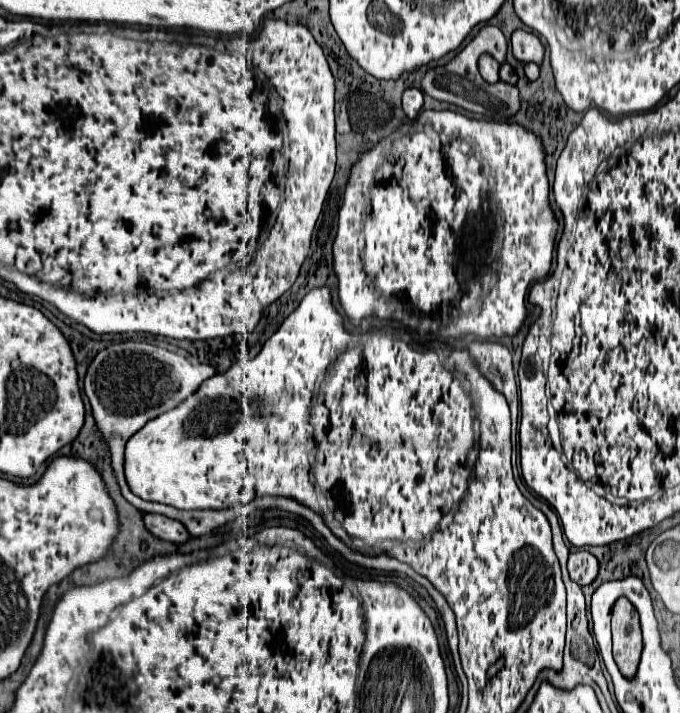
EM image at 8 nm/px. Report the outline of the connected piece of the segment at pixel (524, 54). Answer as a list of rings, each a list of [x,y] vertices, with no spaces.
[[[515,30],[511,36],[511,50],[513,50],[513,56],[521,62],[541,64],[543,60],[543,44],[533,32]]]

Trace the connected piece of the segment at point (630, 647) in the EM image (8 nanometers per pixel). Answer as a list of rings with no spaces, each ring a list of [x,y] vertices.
[[[619,598],[612,608],[611,619],[613,656],[621,674],[633,676],[641,656],[641,628],[633,604],[627,598]]]

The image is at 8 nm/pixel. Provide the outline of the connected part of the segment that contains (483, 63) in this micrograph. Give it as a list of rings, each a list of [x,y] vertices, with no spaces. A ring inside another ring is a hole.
[[[481,54],[481,58],[479,58],[479,72],[481,72],[485,82],[497,82],[499,80],[499,76],[497,76],[499,62],[493,56],[489,56],[489,54]]]

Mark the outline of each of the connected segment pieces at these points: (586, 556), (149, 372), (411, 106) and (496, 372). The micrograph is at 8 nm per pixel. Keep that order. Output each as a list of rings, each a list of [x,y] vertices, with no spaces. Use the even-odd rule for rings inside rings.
[[[581,550],[581,552],[573,552],[569,556],[567,570],[569,570],[569,576],[579,586],[585,586],[585,584],[595,580],[597,570],[599,570],[599,562],[597,562],[597,558],[593,554],[589,554],[587,550]]]
[[[119,342],[113,344],[109,348],[103,348],[93,362],[87,368],[85,374],[85,394],[91,402],[91,410],[93,410],[93,418],[97,422],[97,428],[105,440],[105,444],[109,446],[109,456],[111,456],[111,468],[113,474],[119,482],[121,494],[123,498],[133,504],[137,510],[143,512],[155,512],[155,514],[163,514],[167,518],[179,520],[187,532],[191,536],[203,536],[207,532],[211,532],[213,528],[221,526],[215,524],[215,510],[177,510],[177,508],[169,508],[165,504],[153,504],[153,502],[145,502],[139,496],[133,496],[133,492],[127,490],[125,484],[125,476],[123,476],[123,448],[127,444],[127,440],[141,430],[149,420],[157,418],[159,414],[175,408],[179,402],[183,402],[189,394],[193,394],[199,384],[207,378],[211,378],[215,374],[215,368],[207,366],[207,364],[191,364],[187,358],[173,354],[165,348],[147,344],[147,342]],[[167,378],[169,378],[169,398],[167,398]]]
[[[407,88],[403,92],[403,110],[407,114],[407,118],[415,120],[419,116],[419,110],[423,106],[423,94],[419,88]]]
[[[473,342],[469,346],[469,354],[477,362],[479,372],[493,384],[497,392],[507,398],[511,413],[512,466],[517,467],[520,399],[513,376],[511,354],[505,346],[493,342]]]

